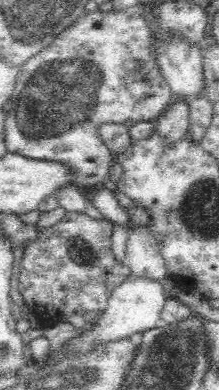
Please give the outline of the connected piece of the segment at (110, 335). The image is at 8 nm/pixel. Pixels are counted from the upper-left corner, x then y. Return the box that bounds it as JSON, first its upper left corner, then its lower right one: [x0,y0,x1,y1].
[67,274,168,352]

